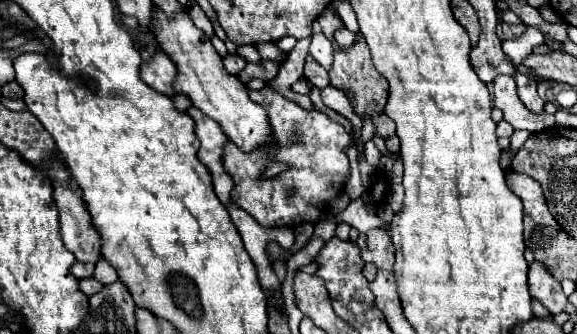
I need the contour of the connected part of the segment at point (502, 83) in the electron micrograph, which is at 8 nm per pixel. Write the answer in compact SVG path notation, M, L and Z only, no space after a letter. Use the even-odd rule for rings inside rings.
M497 76L493 82L493 104L503 112L503 120L507 120L515 130L527 132L543 132L555 126L555 116L551 114L535 114L523 106L517 96L515 80L511 76Z

